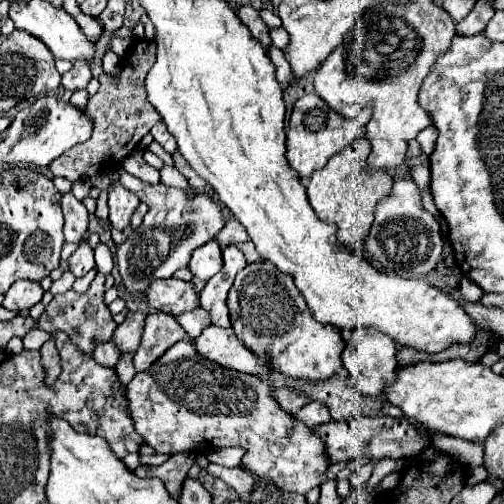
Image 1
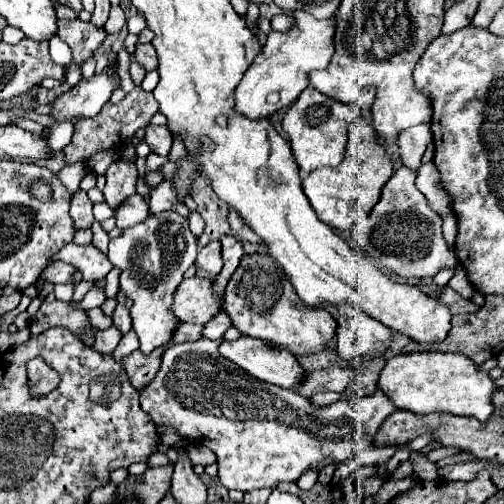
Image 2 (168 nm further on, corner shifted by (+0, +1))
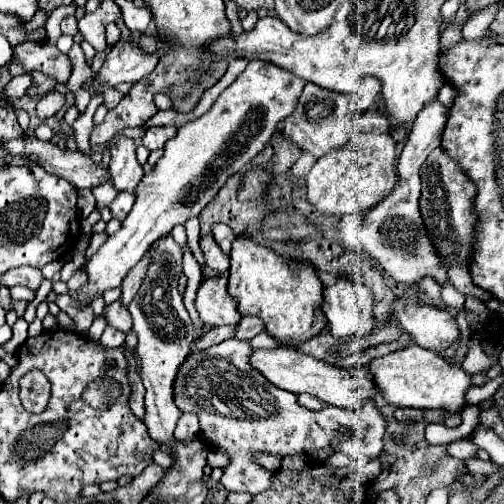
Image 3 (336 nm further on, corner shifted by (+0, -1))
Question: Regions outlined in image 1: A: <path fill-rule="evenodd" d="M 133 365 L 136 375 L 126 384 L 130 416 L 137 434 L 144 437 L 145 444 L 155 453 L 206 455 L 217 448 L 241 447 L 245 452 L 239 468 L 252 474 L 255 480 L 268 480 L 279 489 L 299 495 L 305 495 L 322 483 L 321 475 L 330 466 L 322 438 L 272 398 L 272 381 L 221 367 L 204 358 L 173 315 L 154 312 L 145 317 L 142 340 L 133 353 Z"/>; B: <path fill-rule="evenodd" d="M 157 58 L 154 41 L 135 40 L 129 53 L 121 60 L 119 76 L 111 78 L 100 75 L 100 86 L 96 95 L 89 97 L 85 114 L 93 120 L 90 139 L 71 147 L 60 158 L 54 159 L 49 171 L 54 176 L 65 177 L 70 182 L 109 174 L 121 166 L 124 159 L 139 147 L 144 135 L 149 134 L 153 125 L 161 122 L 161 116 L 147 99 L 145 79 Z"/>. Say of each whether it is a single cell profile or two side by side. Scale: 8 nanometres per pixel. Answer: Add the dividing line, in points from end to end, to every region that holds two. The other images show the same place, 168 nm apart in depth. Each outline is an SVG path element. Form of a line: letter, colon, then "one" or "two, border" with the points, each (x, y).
A: two, border (188, 339), (184, 338), (175, 342), (147, 369), (137, 372)
B: one

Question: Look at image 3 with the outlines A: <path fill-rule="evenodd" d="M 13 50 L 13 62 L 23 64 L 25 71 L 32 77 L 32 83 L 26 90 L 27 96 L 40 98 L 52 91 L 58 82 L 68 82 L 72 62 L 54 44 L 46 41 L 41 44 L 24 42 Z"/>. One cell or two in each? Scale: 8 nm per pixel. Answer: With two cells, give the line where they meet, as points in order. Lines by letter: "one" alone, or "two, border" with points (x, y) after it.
A: two, border (28, 72), (32, 70), (41, 71), (57, 82)

